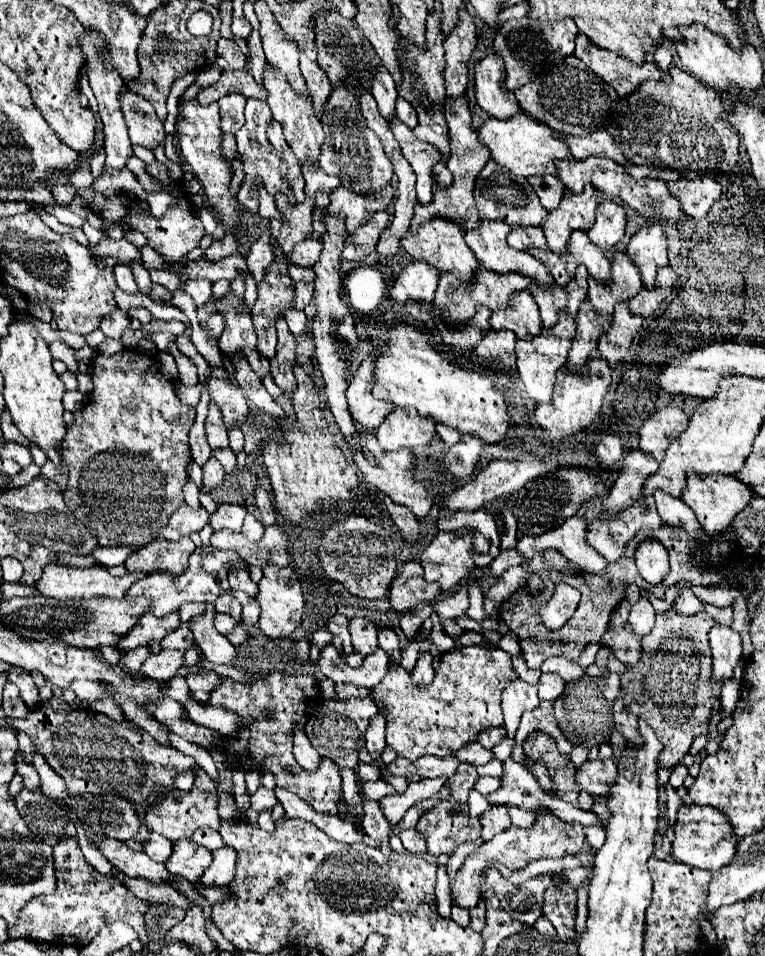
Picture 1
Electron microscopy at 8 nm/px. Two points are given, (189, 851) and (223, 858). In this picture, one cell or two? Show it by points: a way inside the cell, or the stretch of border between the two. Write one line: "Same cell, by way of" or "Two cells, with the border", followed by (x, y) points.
Two cells, with the border (198, 884), (200, 881), (200, 877), (203, 877), (204, 871), (208, 869), (209, 864), (211, 864), (211, 862), (213, 861), (212, 853)

